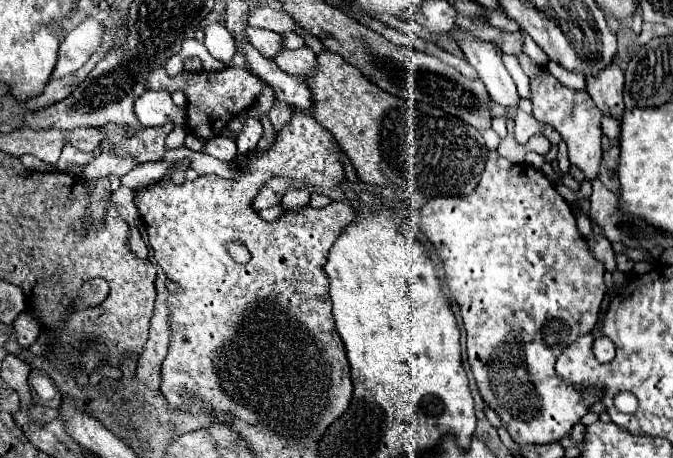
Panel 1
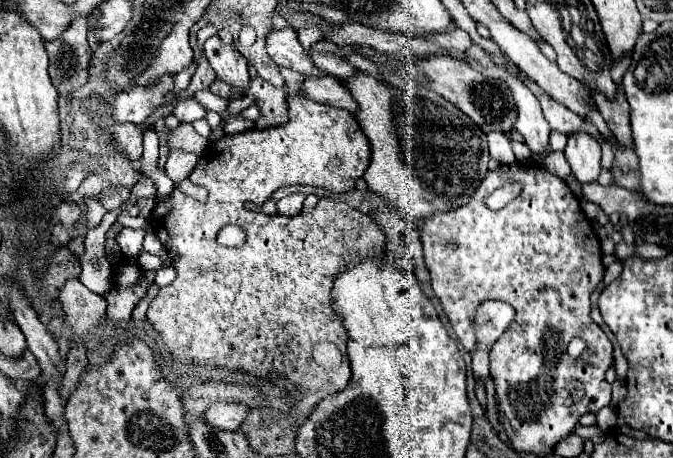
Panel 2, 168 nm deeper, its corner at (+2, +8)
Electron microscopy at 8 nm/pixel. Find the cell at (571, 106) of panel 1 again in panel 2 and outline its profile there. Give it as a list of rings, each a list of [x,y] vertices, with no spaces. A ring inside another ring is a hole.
[[[569,135],[567,147],[565,147],[565,159],[571,167],[571,175],[581,183],[595,183],[601,173],[601,147],[599,143],[587,135]]]

